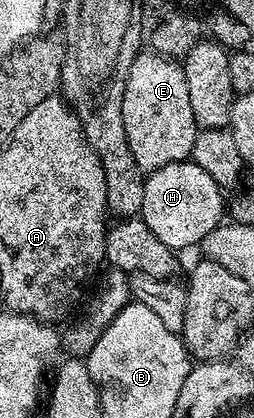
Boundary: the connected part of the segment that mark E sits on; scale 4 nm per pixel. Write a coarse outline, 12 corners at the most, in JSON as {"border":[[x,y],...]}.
{"border":[[155,52],[126,76],[130,156],[151,172],[191,159],[184,68]]}

